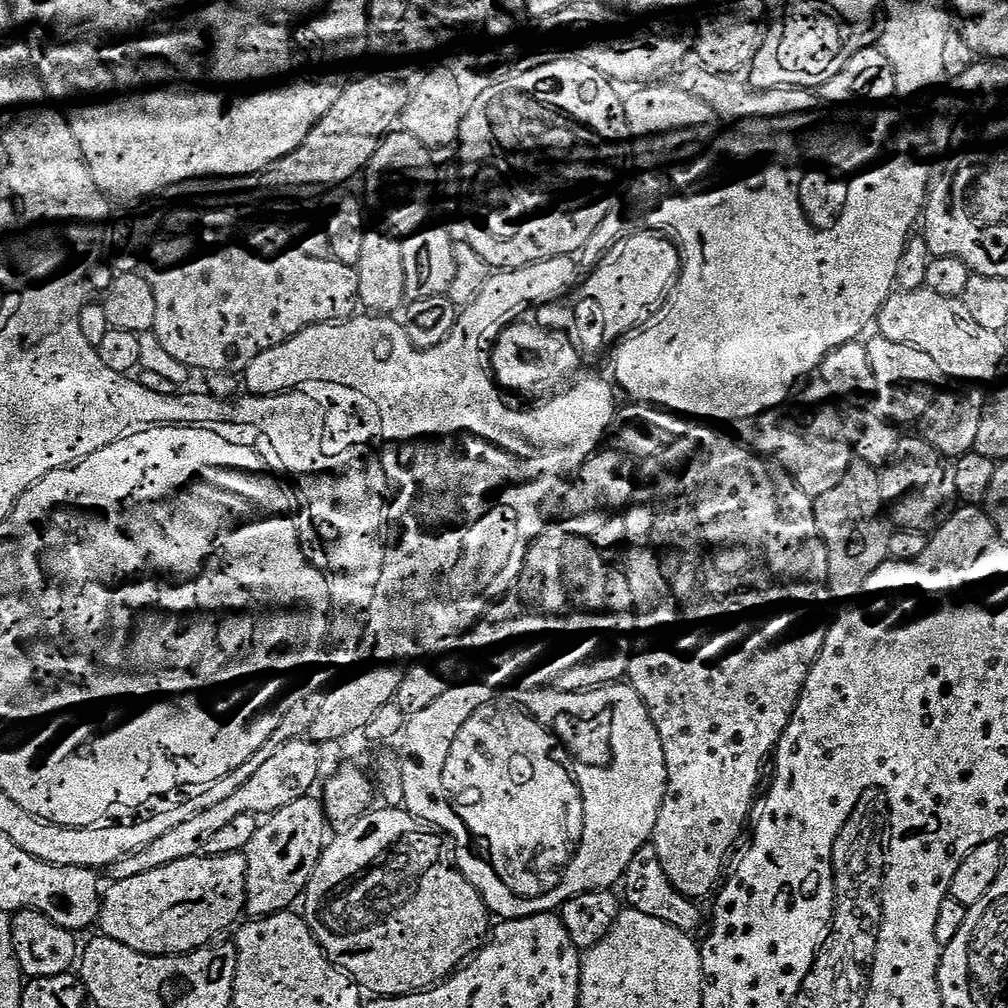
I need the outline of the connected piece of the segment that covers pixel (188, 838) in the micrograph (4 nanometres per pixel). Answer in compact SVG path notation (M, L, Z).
M307 738L292 740L286 746L280 747L269 761L264 762L258 768L257 773L250 778L245 785L240 786L229 798L223 799L209 810L200 811L192 815L186 822L179 823L161 838L144 847L135 854L119 860L106 870L111 881L125 881L126 878L137 877L138 874L148 873L150 870L160 869L182 858L190 858L201 855L208 846L208 842L214 835L222 830L223 826L229 825L241 814L250 814L257 818L264 818L277 812L283 806L290 806L298 798L309 795L313 789L322 764L321 745L313 743Z

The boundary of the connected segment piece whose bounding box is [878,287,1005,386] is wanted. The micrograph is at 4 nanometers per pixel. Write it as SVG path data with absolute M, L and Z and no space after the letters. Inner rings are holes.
M922 287L918 290L906 290L901 292L899 290L893 291L892 295L888 297L888 301L882 306L878 317L878 332L879 335L890 338L890 342L902 342L914 346L918 350L922 350L922 354L930 354L930 358L934 358L934 362L938 362L938 366L942 370L942 374L949 380L956 380L952 382L967 382L972 386L987 385L987 380L992 380L1000 372L1000 367L1004 364L1004 336L994 330L985 330L984 327L978 326L978 322L974 322L974 318L970 318L970 310L966 310L963 299L955 300L954 298L942 298L942 294L934 294L934 290Z

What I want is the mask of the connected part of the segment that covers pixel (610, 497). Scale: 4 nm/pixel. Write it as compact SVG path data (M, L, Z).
M619 450L604 451L597 451L596 455L591 456L577 470L569 483L568 492L564 496L563 511L565 513L568 511L572 515L566 521L566 527L576 536L595 537L595 532L604 524L599 512L612 512L615 508L627 509L636 492L638 468L633 457L626 456Z

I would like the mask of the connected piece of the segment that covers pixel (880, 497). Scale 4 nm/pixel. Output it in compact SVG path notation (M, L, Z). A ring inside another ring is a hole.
M853 459L838 486L815 497L816 521L828 551L828 588L833 601L852 602L863 593L866 578L889 559L890 538L894 531L886 512L881 473L866 462Z

